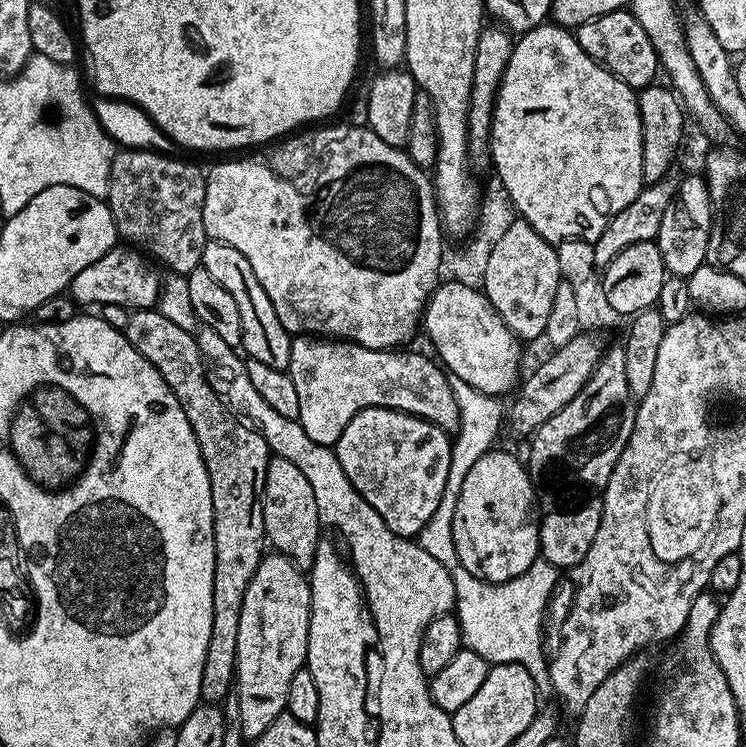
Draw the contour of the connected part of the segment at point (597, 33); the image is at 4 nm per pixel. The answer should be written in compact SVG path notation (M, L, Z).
M630 10L602 14L580 25L575 29L574 35L582 50L590 54L590 58L594 58L603 68L610 70L610 74L626 82L626 86L639 90L657 83L658 73L661 71L660 56L654 50L654 42L650 42L646 30L642 30L642 22L638 22L638 18L634 18Z

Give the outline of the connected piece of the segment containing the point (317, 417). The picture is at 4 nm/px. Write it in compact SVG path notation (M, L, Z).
M297 335L290 346L286 371L294 382L294 390L298 390L299 422L306 435L332 448L354 414L363 408L391 407L411 416L421 416L446 433L459 431L458 398L454 398L449 373L431 355L404 351L408 350L363 348L350 340Z

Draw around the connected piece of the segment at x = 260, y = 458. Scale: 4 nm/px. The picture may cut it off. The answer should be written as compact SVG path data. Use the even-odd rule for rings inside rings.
M155 307L129 311L128 324L122 331L124 335L127 336L129 342L134 346L134 350L138 350L138 354L142 354L142 358L146 358L146 362L150 362L150 366L154 366L154 370L158 370L158 374L162 374L166 386L170 386L170 390L174 390L174 398L178 398L178 403L182 405L182 411L185 412L186 418L190 421L190 426L194 430L194 438L198 438L198 446L202 450L202 462L206 462L206 474L210 478L210 494L212 495L212 505L214 506L214 550L216 551L216 561L214 562L214 622L210 626L210 646L206 646L206 662L202 662L202 690L200 691L200 698L205 704L220 704L226 699L228 692L233 691L236 683L238 618L242 616L242 598L246 598L246 586L250 586L250 578L254 578L254 570L258 570L261 559L266 552L266 537L264 535L264 523L262 522L262 506L264 505L266 470L270 463L268 444L262 438L262 434L258 434L251 424L245 422L241 417L237 416L235 412L229 409L219 391L215 392L215 390L212 389L213 381L210 379L210 376L210 381L208 381L208 376L204 373L206 361L204 357L200 355L200 347L196 344L196 338L193 333L182 330L182 326L177 326L176 323L170 322L170 318L166 318L166 314L162 314Z

